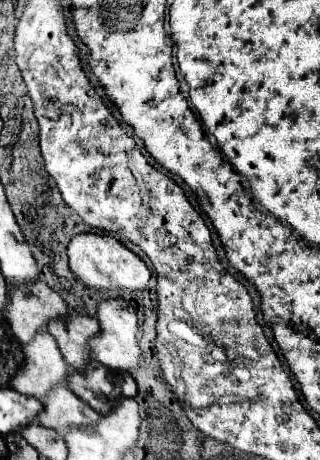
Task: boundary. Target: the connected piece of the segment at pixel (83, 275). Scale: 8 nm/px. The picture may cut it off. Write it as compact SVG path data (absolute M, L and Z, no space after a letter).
M78 234L68 244L68 258L70 270L78 276L78 280L84 286L94 288L98 292L116 292L116 290L140 292L150 282L150 270L146 268L146 264L112 236Z

